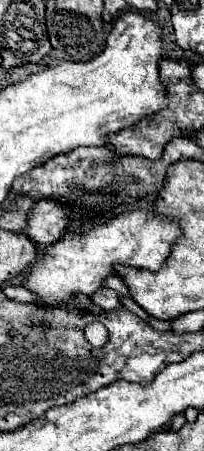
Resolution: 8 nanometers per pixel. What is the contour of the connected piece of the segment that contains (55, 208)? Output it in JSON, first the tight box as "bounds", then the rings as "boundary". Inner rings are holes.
{"bounds":[26,198,72,252],"boundary":[[[46,198],[36,202],[32,216],[28,216],[26,234],[30,240],[38,242],[40,252],[44,250],[46,244],[56,242],[62,236],[62,232],[70,222],[70,214],[72,210],[66,204],[60,204],[58,200]]]}

